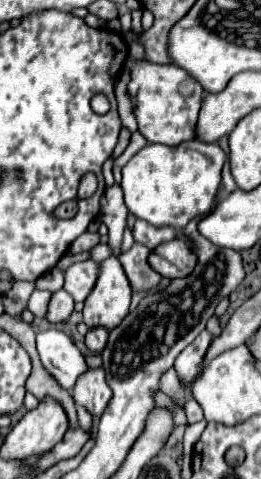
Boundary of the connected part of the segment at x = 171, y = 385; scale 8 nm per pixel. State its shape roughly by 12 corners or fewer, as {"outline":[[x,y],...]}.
{"outline":[[176,370],[162,374],[160,390],[184,404]]}

